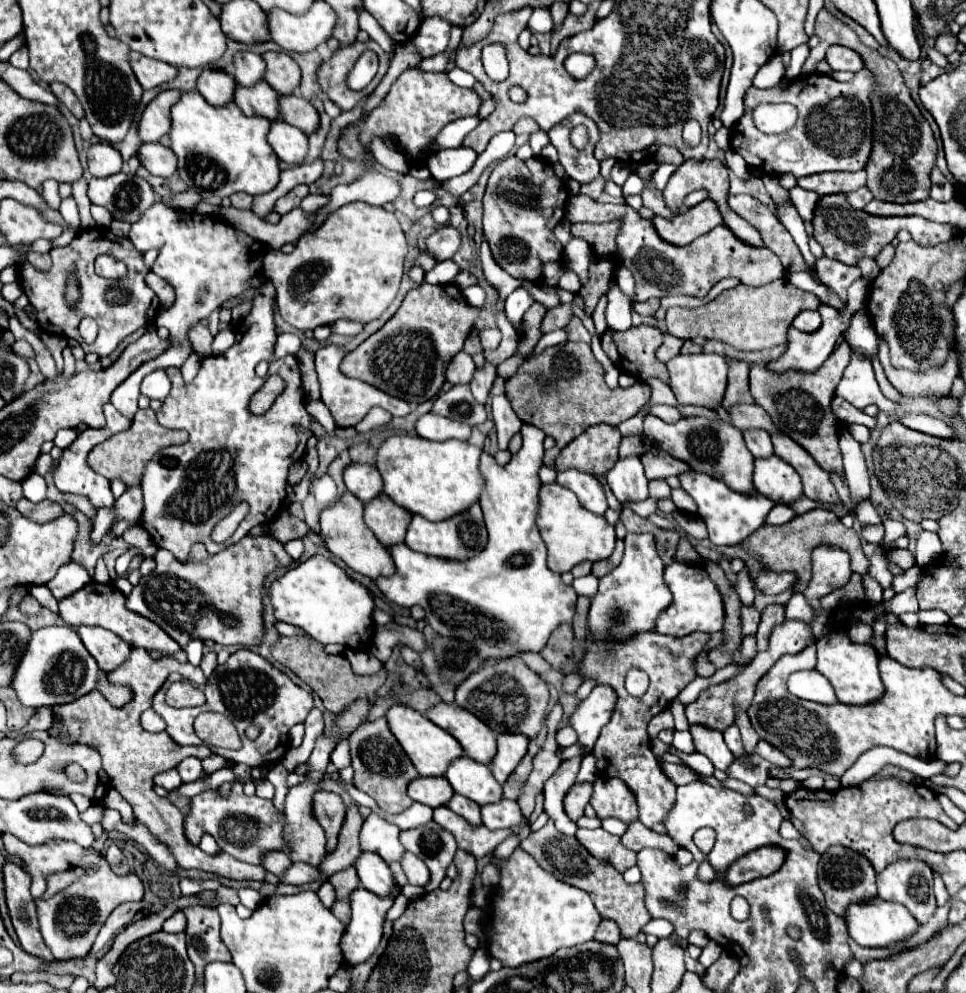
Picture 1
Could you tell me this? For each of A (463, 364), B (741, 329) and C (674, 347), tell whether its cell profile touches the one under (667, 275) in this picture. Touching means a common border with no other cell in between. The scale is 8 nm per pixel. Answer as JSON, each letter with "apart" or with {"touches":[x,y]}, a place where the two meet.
{"A":"apart","B":{"touches":[766,283]},"C":"apart"}

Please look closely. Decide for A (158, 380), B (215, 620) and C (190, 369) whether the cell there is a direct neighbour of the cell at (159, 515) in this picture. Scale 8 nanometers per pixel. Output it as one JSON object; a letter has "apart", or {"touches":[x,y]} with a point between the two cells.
{"A":{"touches":[170,383]},"B":{"touches":[203,545]},"C":{"touches":[194,377]}}

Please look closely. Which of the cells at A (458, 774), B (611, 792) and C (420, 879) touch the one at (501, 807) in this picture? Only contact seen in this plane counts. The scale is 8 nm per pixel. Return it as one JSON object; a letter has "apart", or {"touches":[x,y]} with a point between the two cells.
{"A":{"touches":[491,802]},"B":"apart","C":"apart"}

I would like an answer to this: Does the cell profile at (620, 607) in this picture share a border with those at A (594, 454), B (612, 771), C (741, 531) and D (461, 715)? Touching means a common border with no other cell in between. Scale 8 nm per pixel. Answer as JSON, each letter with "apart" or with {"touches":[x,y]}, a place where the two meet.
{"A":"apart","B":{"touches":[618,640]},"C":"apart","D":"apart"}

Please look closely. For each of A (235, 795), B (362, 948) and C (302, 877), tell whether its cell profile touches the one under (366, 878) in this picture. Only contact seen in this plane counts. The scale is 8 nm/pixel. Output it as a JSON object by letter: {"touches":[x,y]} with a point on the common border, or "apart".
{"A":"apart","B":{"touches":[373,891]},"C":"apart"}

